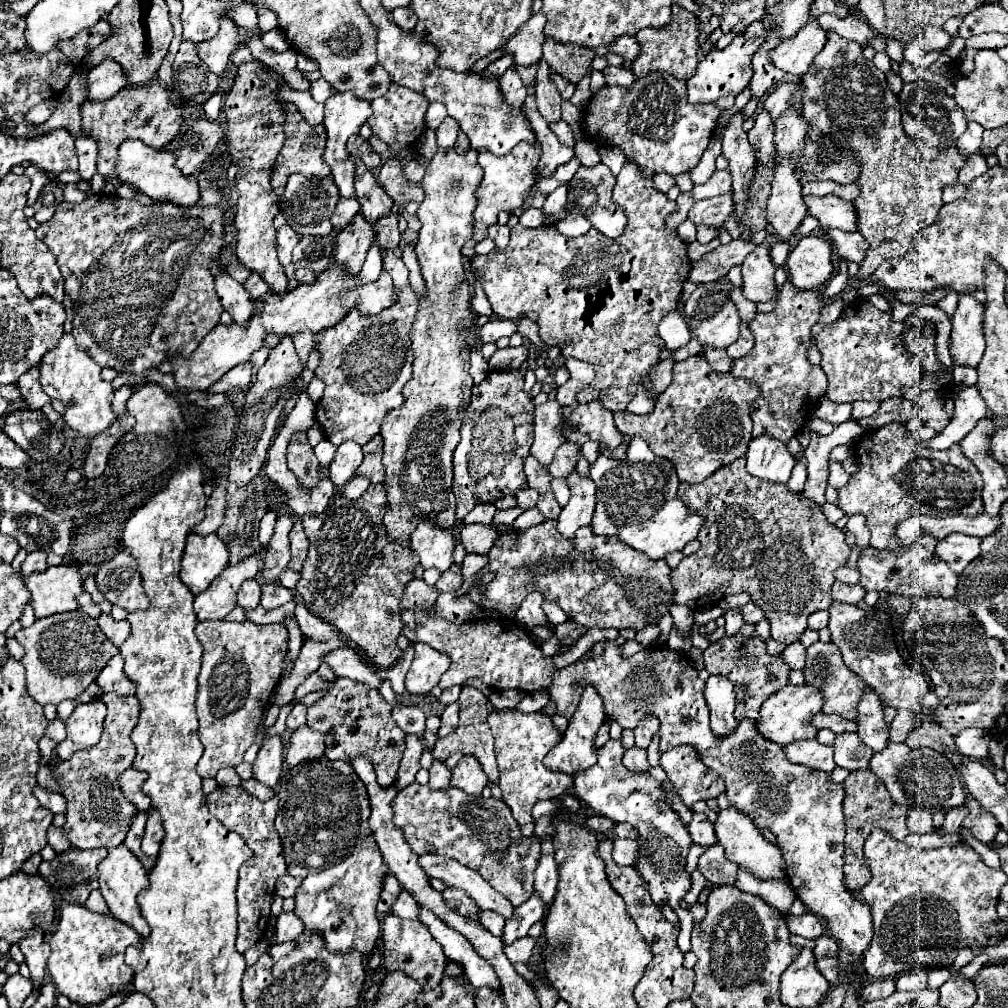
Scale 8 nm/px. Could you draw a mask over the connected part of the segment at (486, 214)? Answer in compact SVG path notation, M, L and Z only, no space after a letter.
M520 142L514 146L514 150L502 158L496 158L486 150L478 155L478 162L484 170L484 178L476 190L476 210L474 210L474 240L480 242L486 238L486 228L490 224L496 224L500 212L512 214L514 210L522 208L532 184L538 176L538 160L540 160L540 146L534 142Z

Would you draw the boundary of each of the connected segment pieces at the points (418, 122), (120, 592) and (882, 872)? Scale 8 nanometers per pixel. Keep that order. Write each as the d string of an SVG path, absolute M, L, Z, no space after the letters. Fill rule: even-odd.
M392 84L388 92L376 100L372 100L372 116L368 118L368 126L376 136L388 142L392 152L402 150L404 146L410 146L414 140L418 140L424 132L424 114L428 108L428 100L422 94L416 94L414 90L408 90L404 86ZM390 132L390 134L386 134Z
M126 550L100 564L94 580L110 604L128 612L148 608L148 598L140 586L140 572L136 570L136 560Z
M874 830L864 844L864 854L872 878L852 896L868 902L872 910L874 936L862 958L866 974L892 978L904 972L946 968L964 948L982 954L1002 942L1000 934L988 936L988 930L998 922L998 894L1007 877L1002 870L986 866L968 844L920 850L894 840L888 832ZM964 902L974 908L964 908Z

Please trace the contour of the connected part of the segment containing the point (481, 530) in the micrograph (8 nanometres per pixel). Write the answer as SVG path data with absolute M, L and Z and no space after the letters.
M462 524L458 528L458 538L460 544L466 548L466 552L474 552L474 554L488 554L490 546L494 544L498 532L492 530L490 526L482 526L482 524Z

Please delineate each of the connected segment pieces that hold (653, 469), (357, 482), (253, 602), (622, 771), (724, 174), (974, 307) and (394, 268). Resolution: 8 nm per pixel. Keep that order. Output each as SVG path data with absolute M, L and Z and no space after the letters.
M640 436L630 440L624 460L600 454L596 462L590 464L590 478L598 488L598 504L592 520L594 532L616 536L630 548L648 554L652 560L660 560L668 552L682 550L702 528L704 518L694 510L688 510L678 498L680 480L674 466L652 454L648 442Z
M358 476L358 478L352 478L352 482L346 482L338 492L346 498L360 498L368 490L368 486L370 486L368 478Z
M256 580L242 582L236 598L238 598L238 606L242 606L246 610L256 608L260 604L260 584Z
M608 740L598 748L598 762L591 768L575 773L573 778L574 795L586 802L596 814L608 816L614 822L628 822L638 832L640 856L634 862L636 872L648 886L648 892L656 906L678 908L684 896L692 888L690 874L686 872L686 856L692 846L692 838L680 816L666 806L666 794L660 782L648 772L634 772L622 764L624 748L620 740Z
M716 170L706 184L694 186L692 196L694 196L696 200L714 198L714 196L720 196L720 194L730 192L730 188L732 188L732 176L730 176L730 172L728 172L728 170Z
M968 294L960 295L958 310L952 316L950 354L956 364L976 368L985 350L983 334L984 306Z
M382 250L382 270L394 278L396 302L376 316L364 316L358 310L350 310L336 326L318 334L316 348L322 360L314 374L326 384L326 390L318 402L316 422L334 446L346 440L364 446L378 434L384 416L392 408L402 406L402 388L410 380L410 366L414 360L410 332L416 320L418 298L408 284L408 270L402 258L392 250Z

